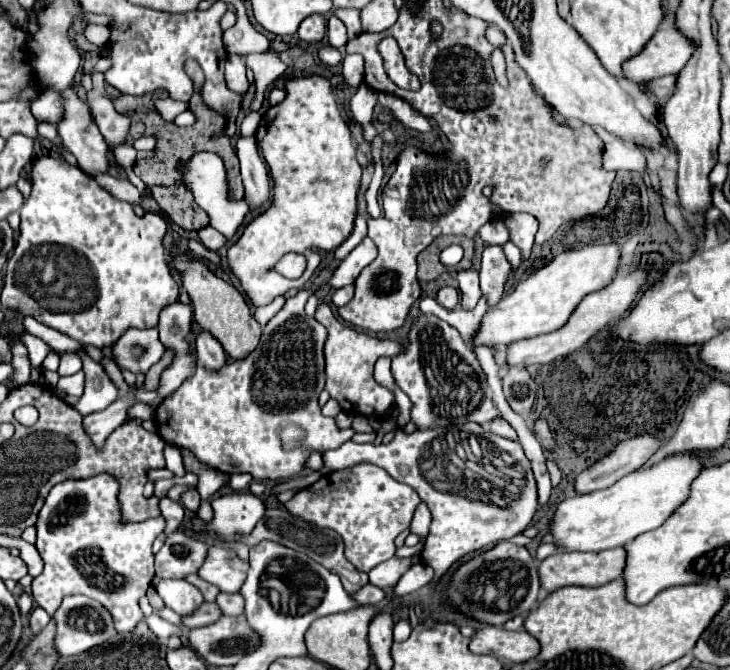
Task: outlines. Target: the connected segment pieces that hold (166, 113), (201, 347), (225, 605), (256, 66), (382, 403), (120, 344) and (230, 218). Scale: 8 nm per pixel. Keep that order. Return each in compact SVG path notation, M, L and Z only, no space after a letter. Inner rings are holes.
M170 97L157 99L154 105L162 118L167 122L173 122L177 115L189 109L188 102L175 101Z
M201 330L195 338L195 356L197 356L197 364L209 368L211 372L223 368L223 364L227 362L227 354L223 346L205 330Z
M221 592L215 602L221 606L223 614L229 614L229 616L239 616L243 614L243 608L245 608L241 594L223 594Z
M271 48L271 52L261 52L261 54L247 56L247 66L251 66L253 72L255 72L256 96L249 107L249 113L251 113L260 109L267 86L273 84L279 76L283 76L285 64L281 62L279 54Z
M319 304L315 312L315 320L319 320L327 328L327 340L325 340L325 376L327 376L327 392L333 400L339 402L343 412L347 414L361 414L361 416L375 416L383 420L387 412L395 406L395 394L389 388L383 388L373 378L373 366L377 358L387 356L393 358L395 354L403 352L403 346L399 342L385 342L373 336L367 336L365 332L359 332L347 324L339 324L339 320L333 316L331 308L327 304Z
M129 328L113 346L117 364L129 368L133 374L137 372L145 374L153 364L159 362L163 352L165 346L161 344L155 328L149 330Z
M202 152L195 153L185 168L185 184L191 188L197 204L209 214L209 226L213 226L217 232L221 232L225 238L233 238L237 228L241 226L247 210L247 200L245 198L233 198L229 192L229 182L227 182L227 172L223 166L223 160L217 154L206 153L202 157Z

